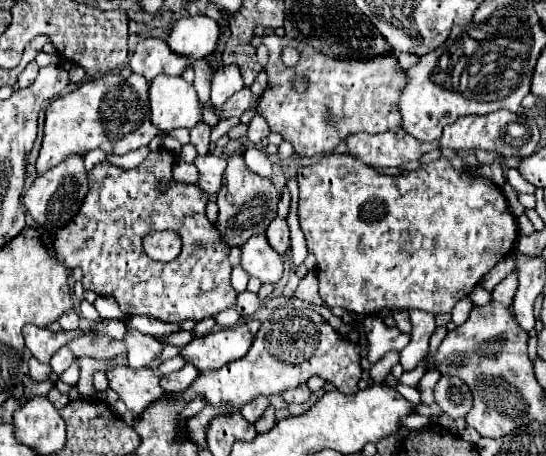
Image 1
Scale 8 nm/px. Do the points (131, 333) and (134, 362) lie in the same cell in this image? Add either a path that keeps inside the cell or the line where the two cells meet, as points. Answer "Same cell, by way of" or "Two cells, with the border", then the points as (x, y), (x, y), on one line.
Same cell, by way of (137, 348)

